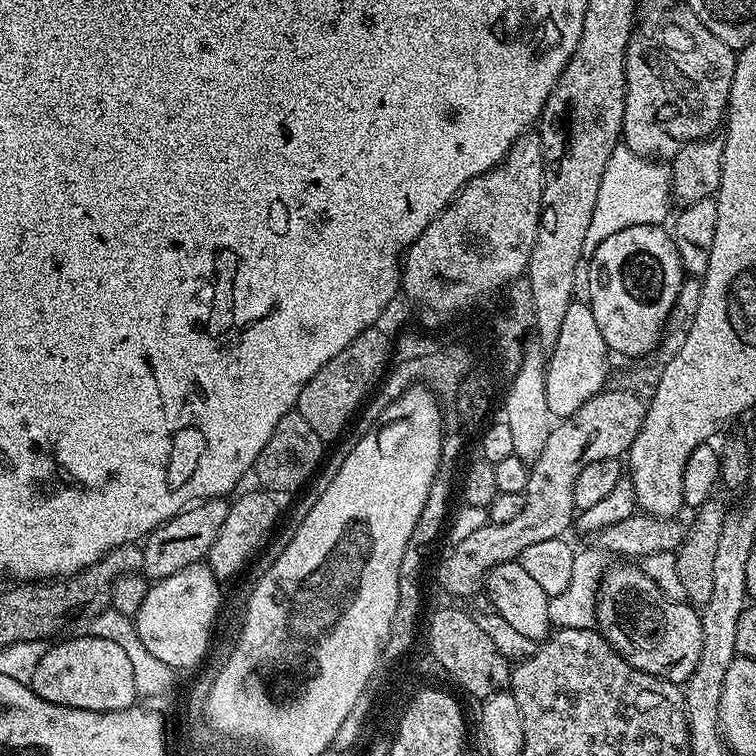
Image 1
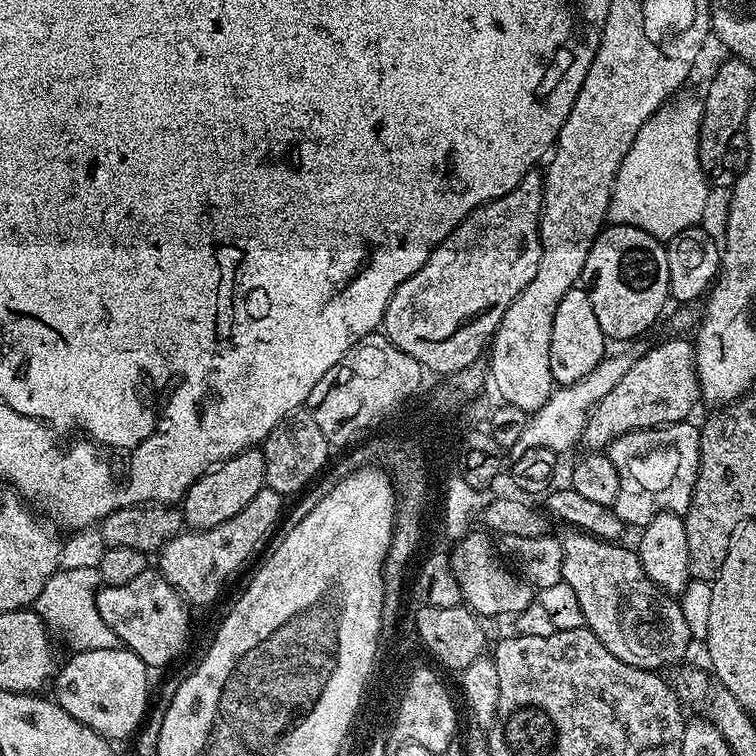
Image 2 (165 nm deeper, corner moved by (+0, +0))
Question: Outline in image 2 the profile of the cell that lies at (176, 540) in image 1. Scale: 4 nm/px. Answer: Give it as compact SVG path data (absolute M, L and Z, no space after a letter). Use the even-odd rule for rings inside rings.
M259 447L248 448L242 454L217 464L206 475L199 476L184 495L182 511L185 525L192 530L203 530L234 518L234 514L238 514L238 510L243 510L250 503L250 498L258 494L258 490L266 487L265 474L264 453Z

